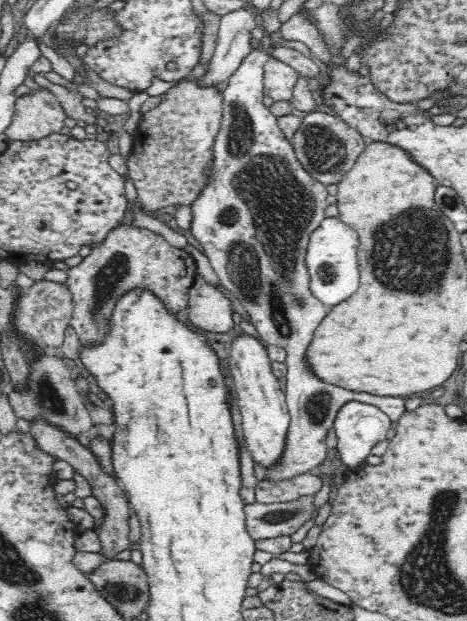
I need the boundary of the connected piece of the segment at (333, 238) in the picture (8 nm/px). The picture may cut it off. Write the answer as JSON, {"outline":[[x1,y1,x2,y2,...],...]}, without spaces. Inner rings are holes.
{"outline":[[325,217,321,224,311,233,305,267,309,272,311,293,324,306,335,307,353,296,359,286,359,266,357,266,357,234,337,217]]}

